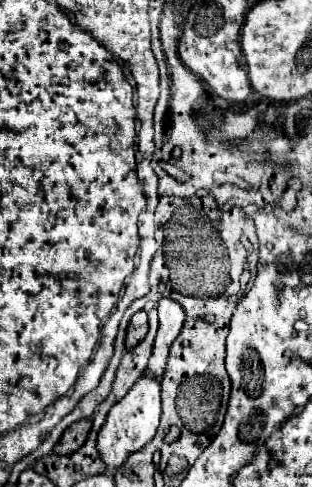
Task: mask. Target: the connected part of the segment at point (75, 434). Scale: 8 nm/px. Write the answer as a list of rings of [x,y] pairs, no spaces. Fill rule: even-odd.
[[[80,420],[80,422],[72,424],[62,434],[60,442],[56,444],[54,454],[70,454],[70,452],[76,452],[84,444],[84,440],[86,440],[86,436],[90,432],[90,426],[92,426],[92,420]]]

